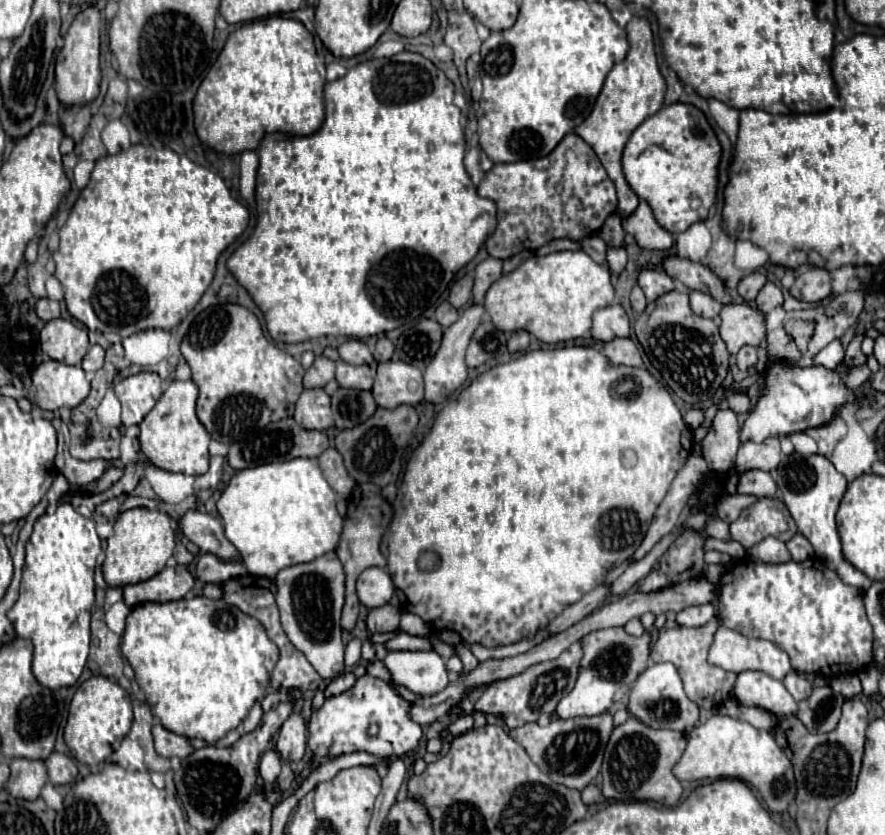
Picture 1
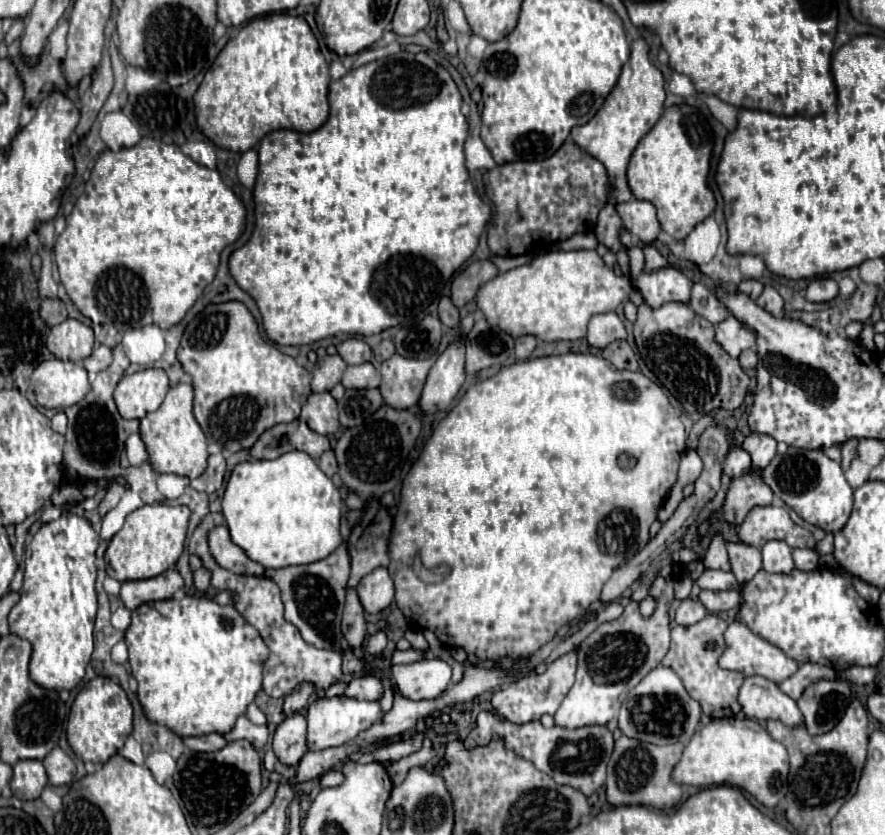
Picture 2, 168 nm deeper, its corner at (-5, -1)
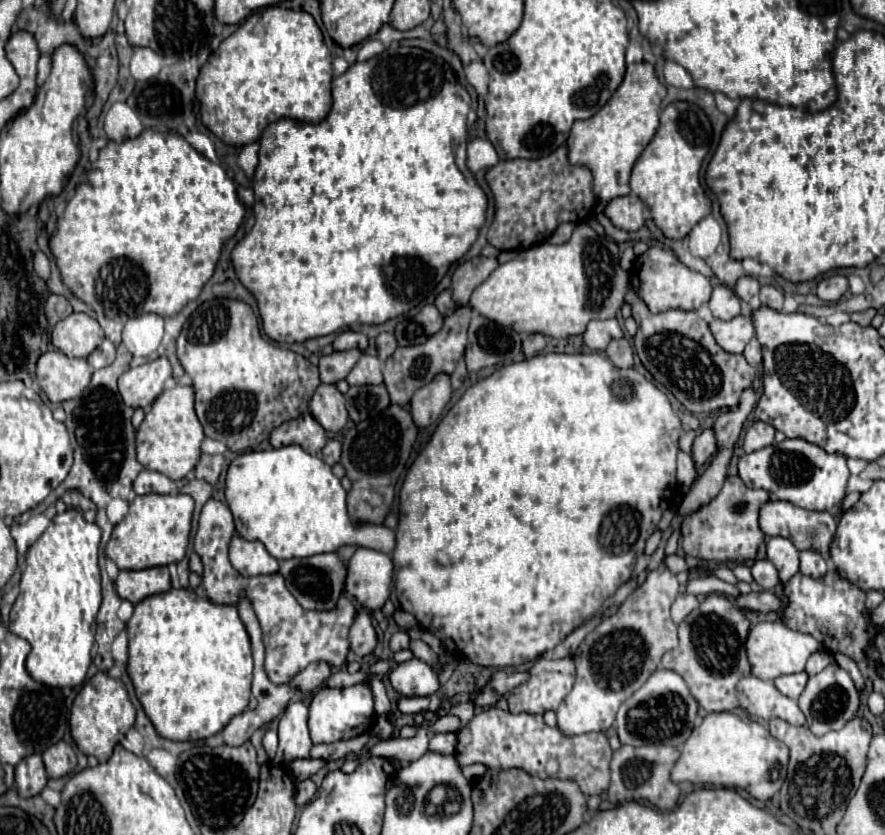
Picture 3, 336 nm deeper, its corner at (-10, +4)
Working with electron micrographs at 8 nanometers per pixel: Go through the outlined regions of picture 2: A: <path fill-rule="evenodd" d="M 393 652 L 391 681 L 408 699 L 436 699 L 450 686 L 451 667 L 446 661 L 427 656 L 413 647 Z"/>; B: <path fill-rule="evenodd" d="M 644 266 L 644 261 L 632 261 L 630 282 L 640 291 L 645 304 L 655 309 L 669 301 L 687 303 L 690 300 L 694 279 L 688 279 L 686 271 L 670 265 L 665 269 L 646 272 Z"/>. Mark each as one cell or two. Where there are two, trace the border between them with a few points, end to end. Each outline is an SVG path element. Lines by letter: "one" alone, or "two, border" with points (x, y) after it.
A: two, border (426, 657), (406, 664), (395, 663), (392, 665)
B: one

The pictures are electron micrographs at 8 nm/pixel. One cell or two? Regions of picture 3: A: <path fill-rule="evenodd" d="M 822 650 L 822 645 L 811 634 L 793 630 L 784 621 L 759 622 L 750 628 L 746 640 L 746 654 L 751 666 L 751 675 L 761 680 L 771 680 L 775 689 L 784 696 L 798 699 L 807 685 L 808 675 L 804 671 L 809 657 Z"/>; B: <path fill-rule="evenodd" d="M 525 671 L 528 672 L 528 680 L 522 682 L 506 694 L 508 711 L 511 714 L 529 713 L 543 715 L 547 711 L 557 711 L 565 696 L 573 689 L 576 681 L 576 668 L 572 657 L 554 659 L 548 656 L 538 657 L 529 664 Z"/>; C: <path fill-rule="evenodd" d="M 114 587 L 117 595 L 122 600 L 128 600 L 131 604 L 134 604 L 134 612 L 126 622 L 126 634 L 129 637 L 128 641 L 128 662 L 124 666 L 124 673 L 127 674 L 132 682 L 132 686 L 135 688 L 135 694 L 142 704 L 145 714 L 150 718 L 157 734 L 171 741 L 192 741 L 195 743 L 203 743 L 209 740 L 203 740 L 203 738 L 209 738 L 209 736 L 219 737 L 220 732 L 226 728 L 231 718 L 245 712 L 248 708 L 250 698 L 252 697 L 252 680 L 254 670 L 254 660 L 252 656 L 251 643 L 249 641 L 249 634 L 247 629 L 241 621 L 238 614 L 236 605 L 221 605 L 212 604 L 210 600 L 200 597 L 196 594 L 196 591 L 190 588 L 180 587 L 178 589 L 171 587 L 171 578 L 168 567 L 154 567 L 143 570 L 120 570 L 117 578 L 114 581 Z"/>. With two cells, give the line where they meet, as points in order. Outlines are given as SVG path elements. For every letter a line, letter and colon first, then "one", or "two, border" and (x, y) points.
A: two, border (804, 671), (779, 675), (771, 680)
B: one
C: two, border (171, 588), (147, 595), (134, 605)

